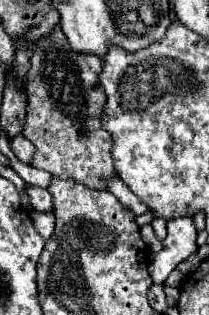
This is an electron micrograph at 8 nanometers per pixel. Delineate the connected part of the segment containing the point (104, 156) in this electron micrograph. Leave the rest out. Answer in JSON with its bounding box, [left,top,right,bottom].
[23,26,117,190]

